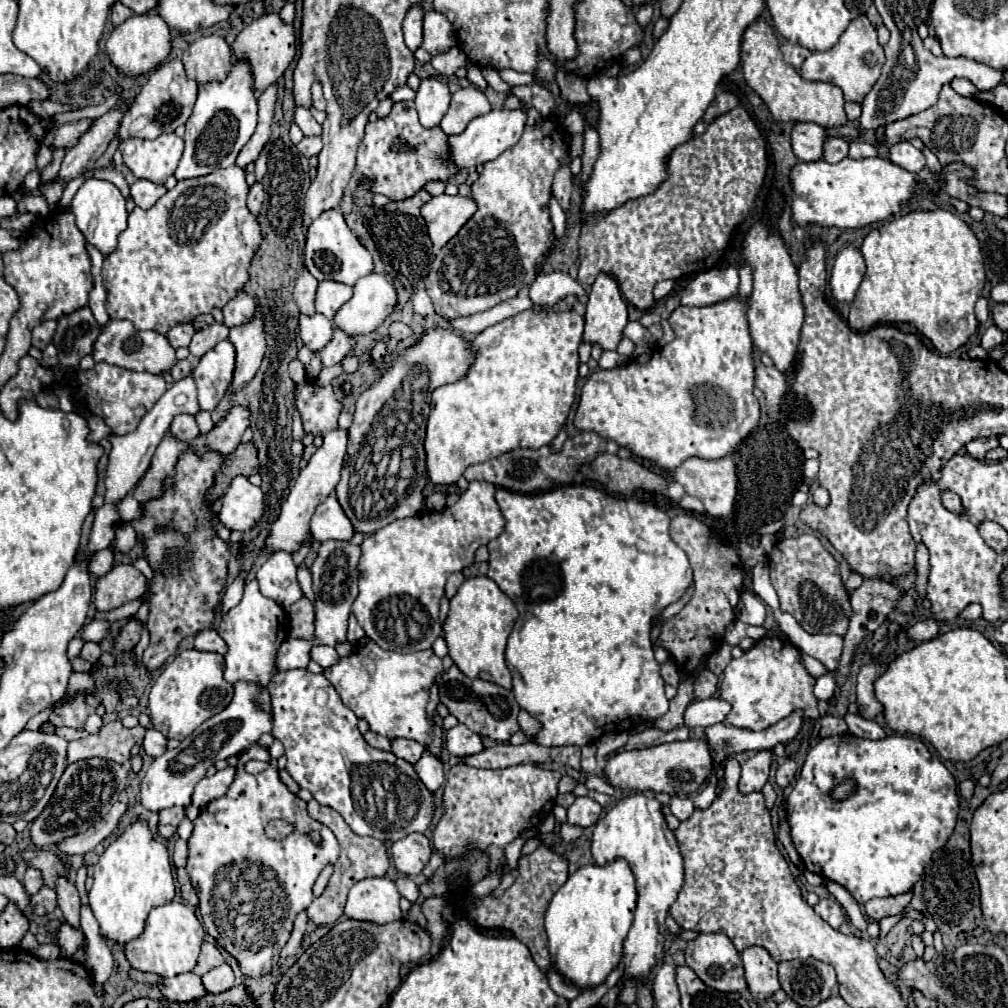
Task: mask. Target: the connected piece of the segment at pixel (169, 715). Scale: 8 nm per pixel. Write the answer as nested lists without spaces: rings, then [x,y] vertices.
[[[184,650],[178,652],[176,658],[166,664],[164,672],[156,678],[150,696],[150,720],[152,726],[162,732],[166,738],[184,740],[190,736],[202,722],[224,710],[234,694],[230,682],[224,680],[224,656],[214,652],[200,652],[200,650]]]

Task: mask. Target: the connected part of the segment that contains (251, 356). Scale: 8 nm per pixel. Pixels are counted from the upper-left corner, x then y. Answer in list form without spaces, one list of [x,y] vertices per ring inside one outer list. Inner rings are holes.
[[[256,312],[252,322],[232,328],[228,340],[236,350],[236,368],[234,368],[232,384],[228,388],[228,392],[234,394],[254,378],[266,352],[266,336],[260,314]]]

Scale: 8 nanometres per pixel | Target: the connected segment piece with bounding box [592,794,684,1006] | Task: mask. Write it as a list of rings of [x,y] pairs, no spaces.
[[[642,794],[622,798],[612,810],[596,822],[592,836],[592,856],[598,866],[606,866],[618,858],[626,860],[632,868],[636,890],[638,890],[638,906],[634,914],[632,928],[624,940],[622,954],[622,978],[618,980],[620,994],[616,1004],[630,1006],[636,1002],[636,988],[650,974],[658,960],[664,956],[664,938],[666,938],[666,916],[668,908],[676,900],[676,894],[684,882],[684,860],[678,850],[678,842],[668,828],[664,814],[660,812],[662,804],[654,798],[646,798]]]

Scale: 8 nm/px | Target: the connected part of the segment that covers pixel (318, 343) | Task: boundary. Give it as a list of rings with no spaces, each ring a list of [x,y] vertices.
[[[314,314],[314,316],[300,316],[300,336],[306,348],[310,348],[312,352],[322,350],[334,334],[334,326],[332,322],[322,316],[322,314]]]

